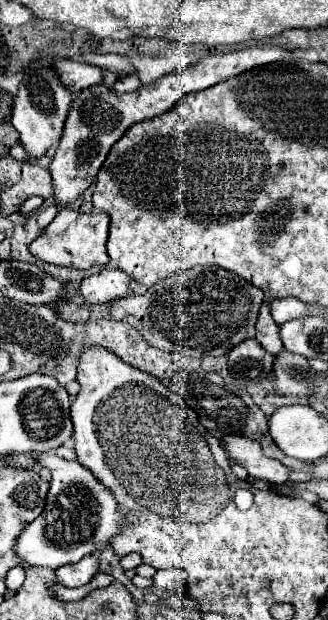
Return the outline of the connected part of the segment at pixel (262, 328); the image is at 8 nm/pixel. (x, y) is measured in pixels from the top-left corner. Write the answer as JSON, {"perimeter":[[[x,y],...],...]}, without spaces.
{"perimeter":[[[263,301],[261,311],[259,311],[259,321],[257,321],[257,341],[263,345],[263,349],[271,355],[277,355],[283,351],[283,343],[279,337],[279,327],[271,317],[271,301]]]}

